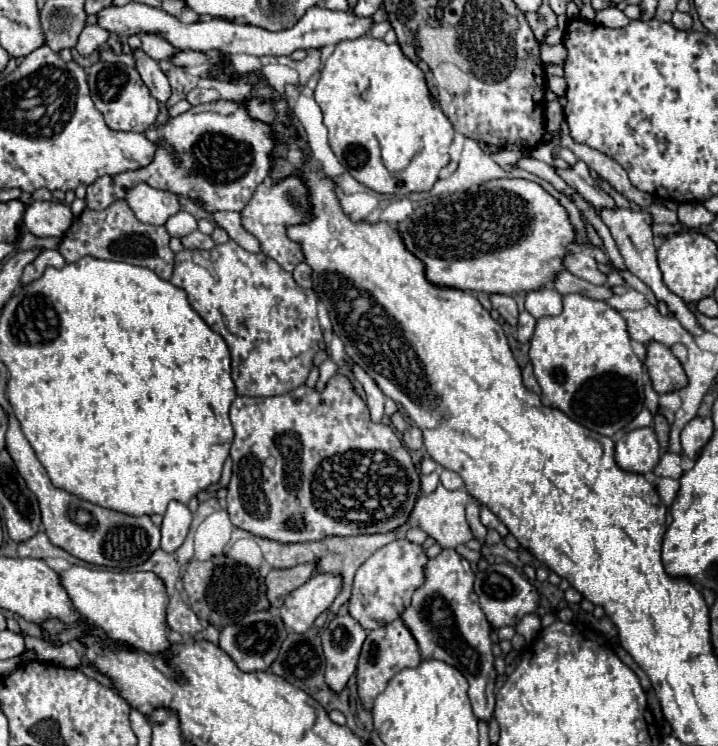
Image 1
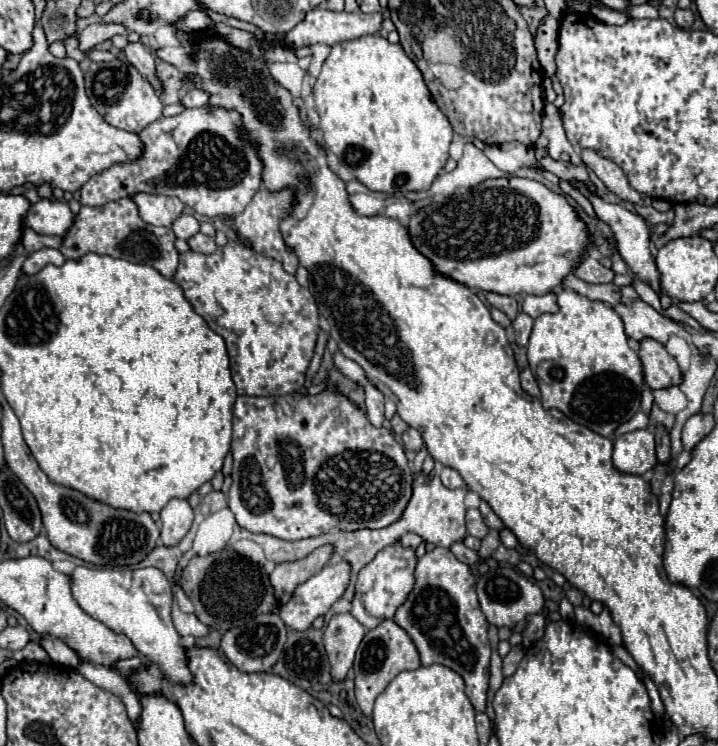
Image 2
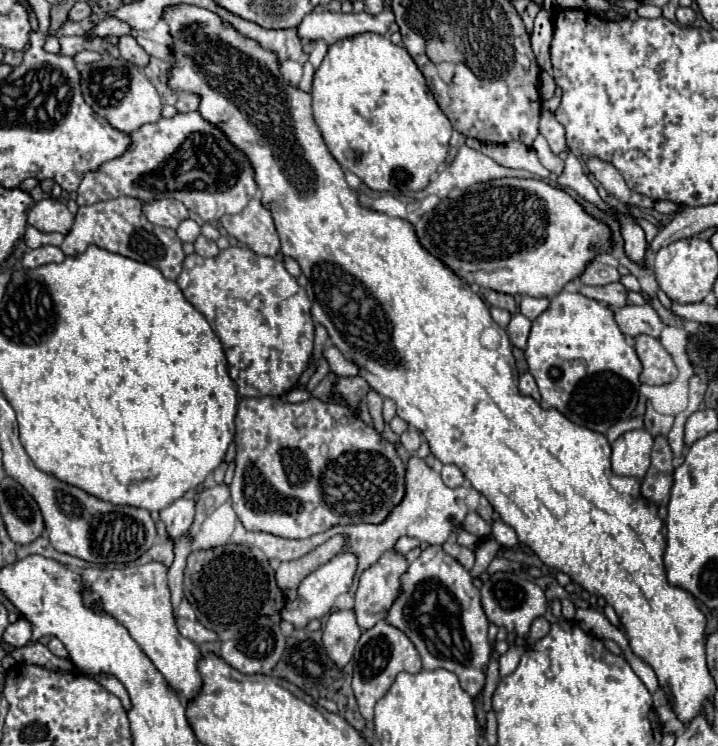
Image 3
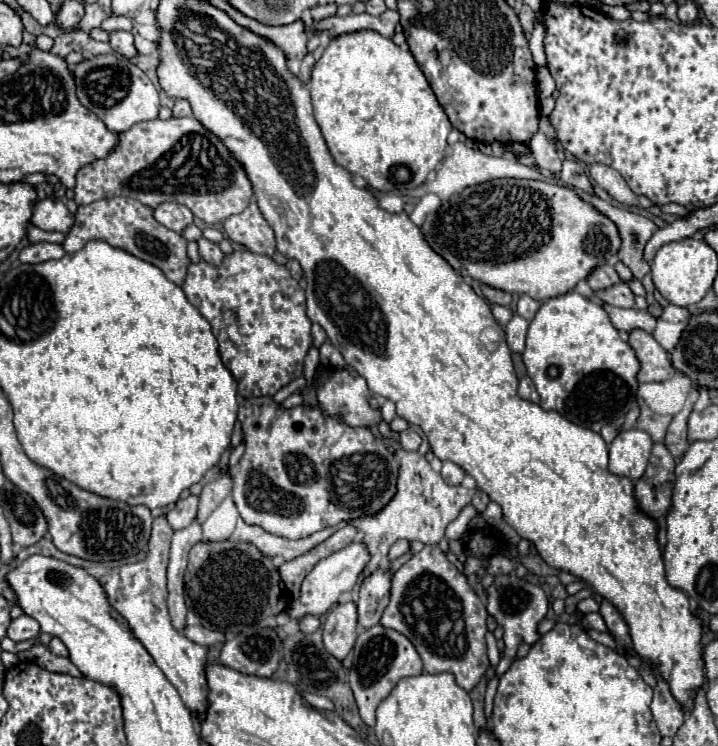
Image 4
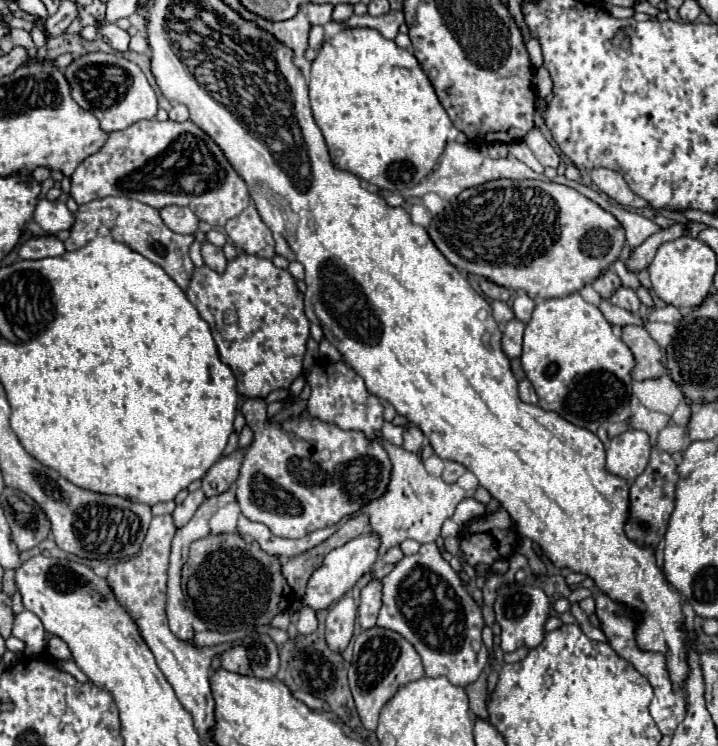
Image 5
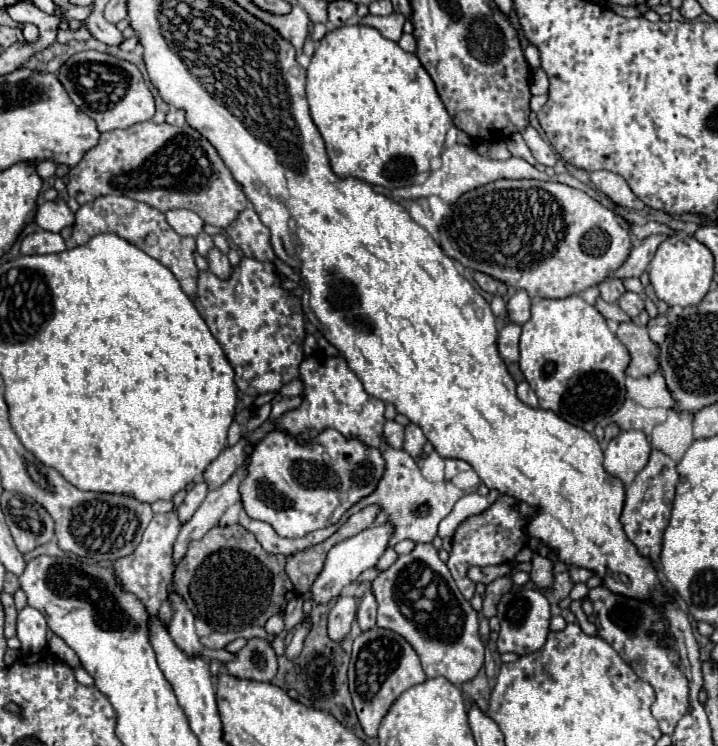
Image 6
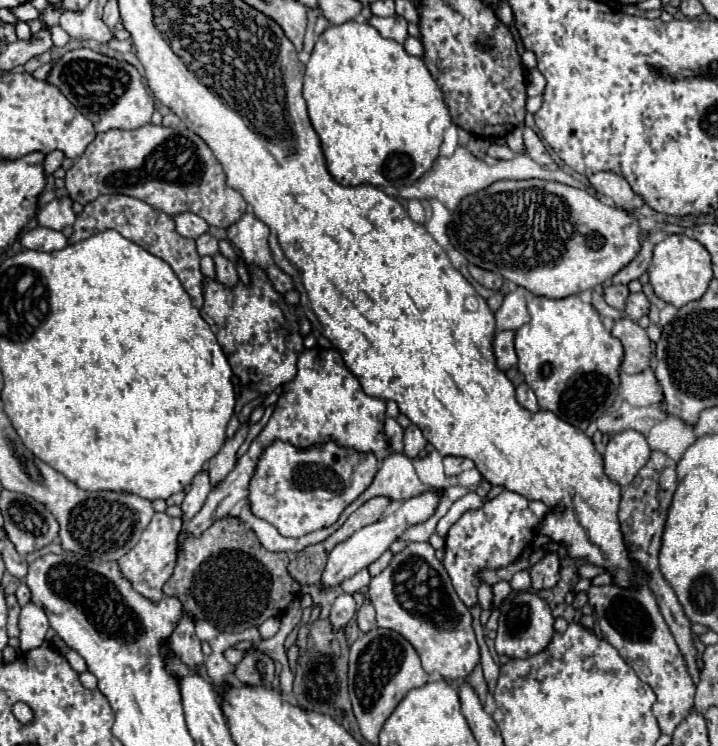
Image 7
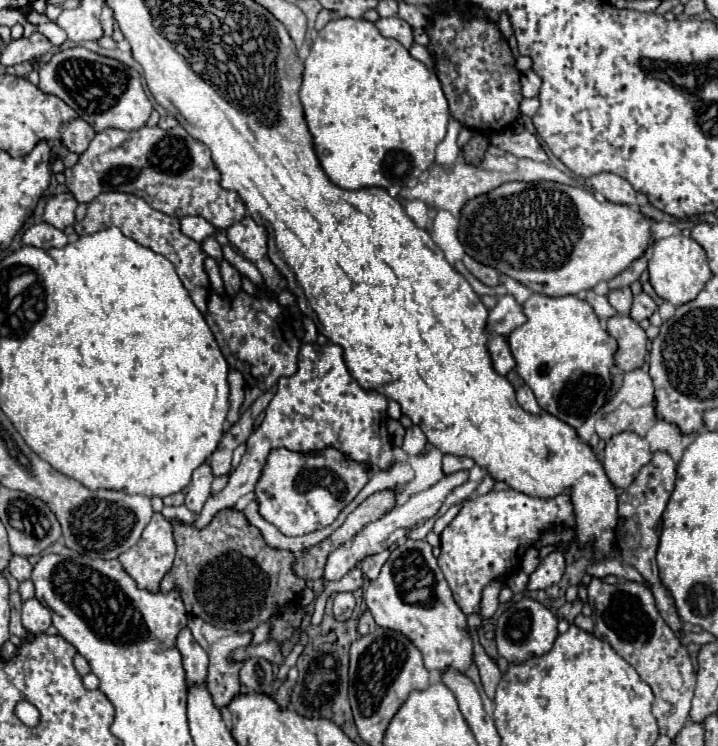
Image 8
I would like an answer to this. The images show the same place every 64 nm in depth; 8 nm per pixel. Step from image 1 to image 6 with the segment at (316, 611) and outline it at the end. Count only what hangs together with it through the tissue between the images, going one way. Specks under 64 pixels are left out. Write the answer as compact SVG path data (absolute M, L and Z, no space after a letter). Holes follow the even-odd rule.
M388 524L372 526L372 528L364 530L364 532L360 532L360 534L352 536L352 538L348 538L348 540L340 542L340 544L336 544L336 546L328 552L326 564L324 564L322 572L318 574L318 578L314 580L312 588L310 588L312 600L314 600L316 604L328 604L330 600L334 600L334 598L338 598L338 596L340 596L342 588L346 588L348 584L356 582L356 578L358 578L364 570L368 570L368 568L372 568L372 566L376 566L378 558L384 554L384 550L386 550L386 546L388 546L390 532L392 532L392 528L390 528Z

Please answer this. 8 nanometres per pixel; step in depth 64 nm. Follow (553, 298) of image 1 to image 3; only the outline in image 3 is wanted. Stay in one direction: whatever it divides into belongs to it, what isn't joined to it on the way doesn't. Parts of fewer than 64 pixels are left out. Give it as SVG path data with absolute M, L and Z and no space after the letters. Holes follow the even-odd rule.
M524 296L520 302L520 312L524 316L528 316L530 320L536 320L536 316L540 316L546 308L550 306L548 298L532 298L532 296Z

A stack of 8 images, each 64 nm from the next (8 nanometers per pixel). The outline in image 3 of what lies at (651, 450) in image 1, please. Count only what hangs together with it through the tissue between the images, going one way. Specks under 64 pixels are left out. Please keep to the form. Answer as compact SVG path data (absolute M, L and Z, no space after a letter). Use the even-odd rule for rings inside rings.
M646 430L624 432L612 444L612 472L620 476L644 478L650 468L652 444L654 436Z

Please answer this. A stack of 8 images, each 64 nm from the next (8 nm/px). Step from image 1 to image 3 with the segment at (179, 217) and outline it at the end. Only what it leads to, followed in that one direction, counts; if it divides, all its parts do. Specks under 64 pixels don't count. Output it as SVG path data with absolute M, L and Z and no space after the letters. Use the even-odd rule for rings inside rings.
M186 218L186 220L180 222L176 234L178 234L178 238L180 238L182 242L192 242L192 240L196 240L196 236L200 234L200 226L198 226L192 218Z

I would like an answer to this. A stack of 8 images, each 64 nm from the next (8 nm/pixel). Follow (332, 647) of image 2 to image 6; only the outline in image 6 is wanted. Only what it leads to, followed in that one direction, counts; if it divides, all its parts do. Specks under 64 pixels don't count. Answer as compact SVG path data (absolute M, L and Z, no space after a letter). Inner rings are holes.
M340 596L328 614L328 636L334 642L342 642L350 634L354 618L356 618L356 600L352 596Z

